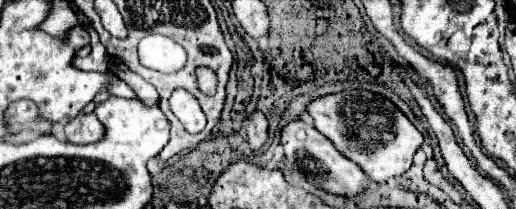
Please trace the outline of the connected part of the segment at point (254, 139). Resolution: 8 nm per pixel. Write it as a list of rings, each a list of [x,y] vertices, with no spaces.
[[[255,111],[247,121],[247,135],[249,135],[249,147],[251,151],[259,151],[267,141],[267,119],[261,111]]]

